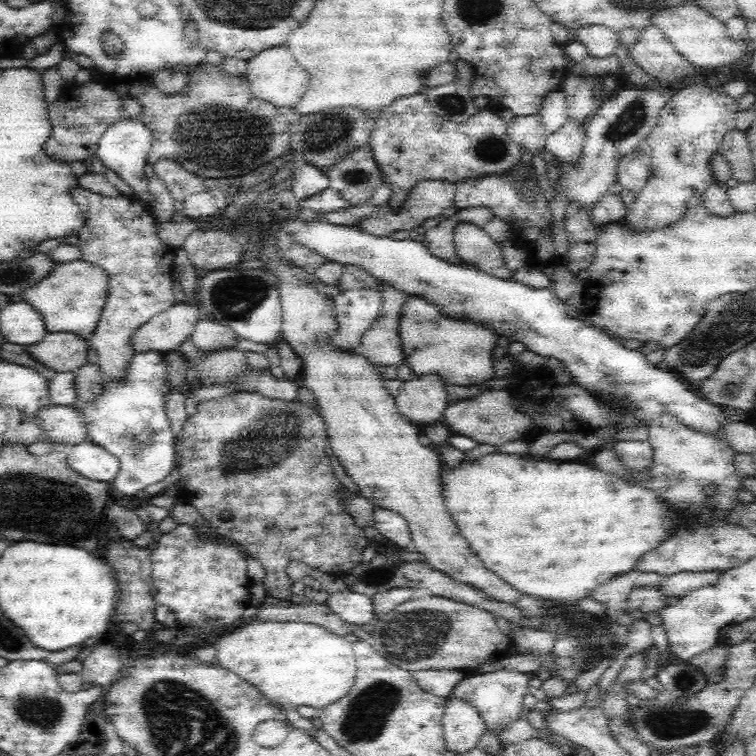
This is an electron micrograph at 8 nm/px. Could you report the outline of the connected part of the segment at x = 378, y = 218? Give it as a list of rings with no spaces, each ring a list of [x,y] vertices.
[[[426,179],[414,186],[401,209],[395,211],[390,207],[389,203],[384,203],[377,206],[369,217],[354,223],[351,227],[359,228],[362,232],[372,236],[388,237],[390,232],[396,232],[396,230],[409,231],[421,226],[424,220],[428,220],[428,218],[442,216],[442,212],[453,205],[453,200],[454,183],[446,181],[446,179]]]

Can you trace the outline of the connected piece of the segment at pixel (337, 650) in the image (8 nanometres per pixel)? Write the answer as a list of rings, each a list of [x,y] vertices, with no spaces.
[[[256,620],[221,636],[214,648],[221,667],[246,679],[267,699],[284,707],[312,706],[321,710],[346,696],[356,676],[353,643],[314,623]]]

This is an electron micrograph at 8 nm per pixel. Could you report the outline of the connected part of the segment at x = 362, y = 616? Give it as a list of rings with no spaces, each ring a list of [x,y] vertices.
[[[347,589],[328,596],[327,606],[344,621],[358,627],[363,624],[374,624],[378,619],[374,614],[372,598],[357,594],[353,590]]]

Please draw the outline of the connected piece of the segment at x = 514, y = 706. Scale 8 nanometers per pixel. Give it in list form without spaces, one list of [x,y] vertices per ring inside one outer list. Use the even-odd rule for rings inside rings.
[[[495,670],[486,674],[466,673],[466,676],[454,686],[450,695],[464,699],[476,707],[480,717],[484,721],[486,731],[496,730],[508,726],[525,714],[522,705],[524,696],[529,693],[528,681],[531,675],[516,670]]]

